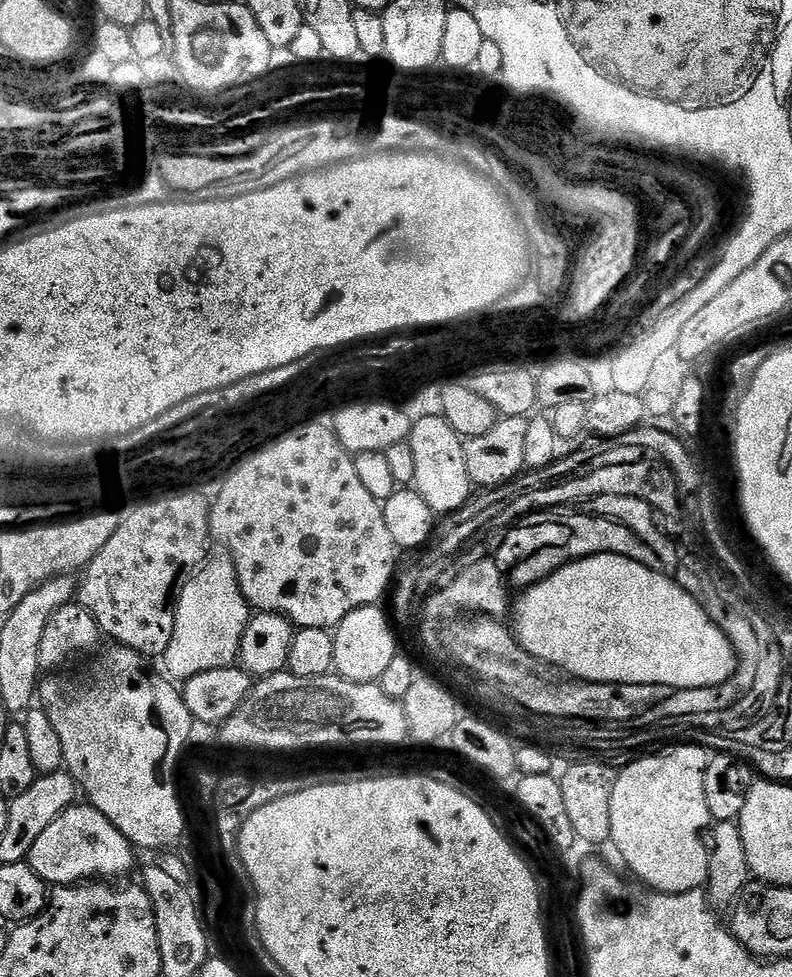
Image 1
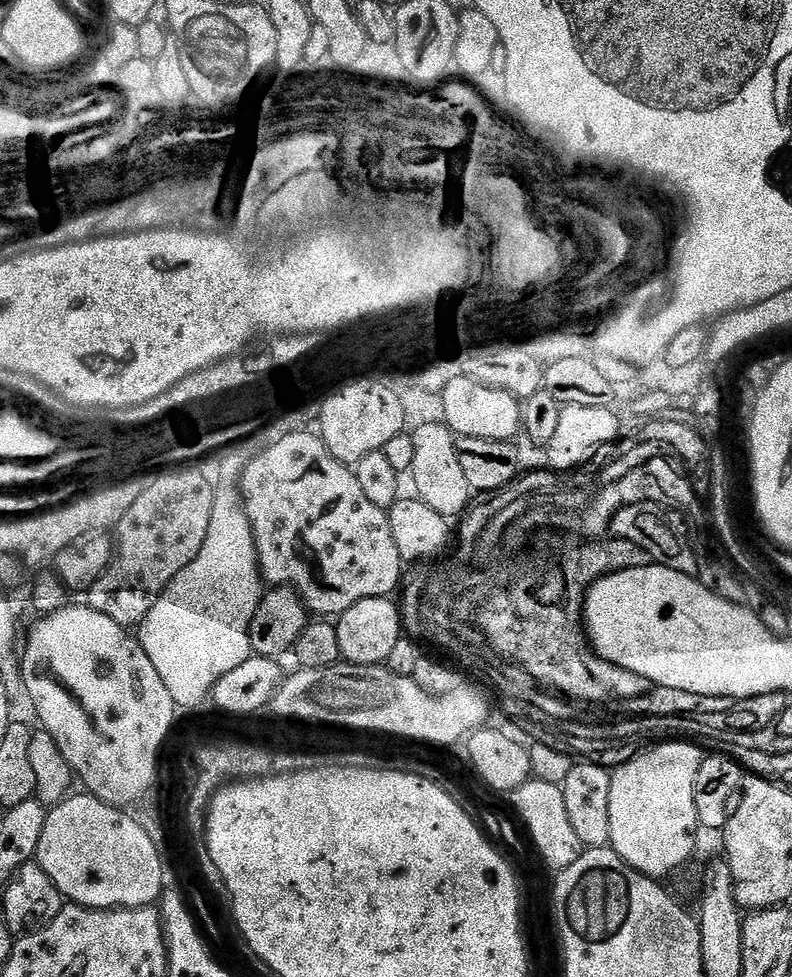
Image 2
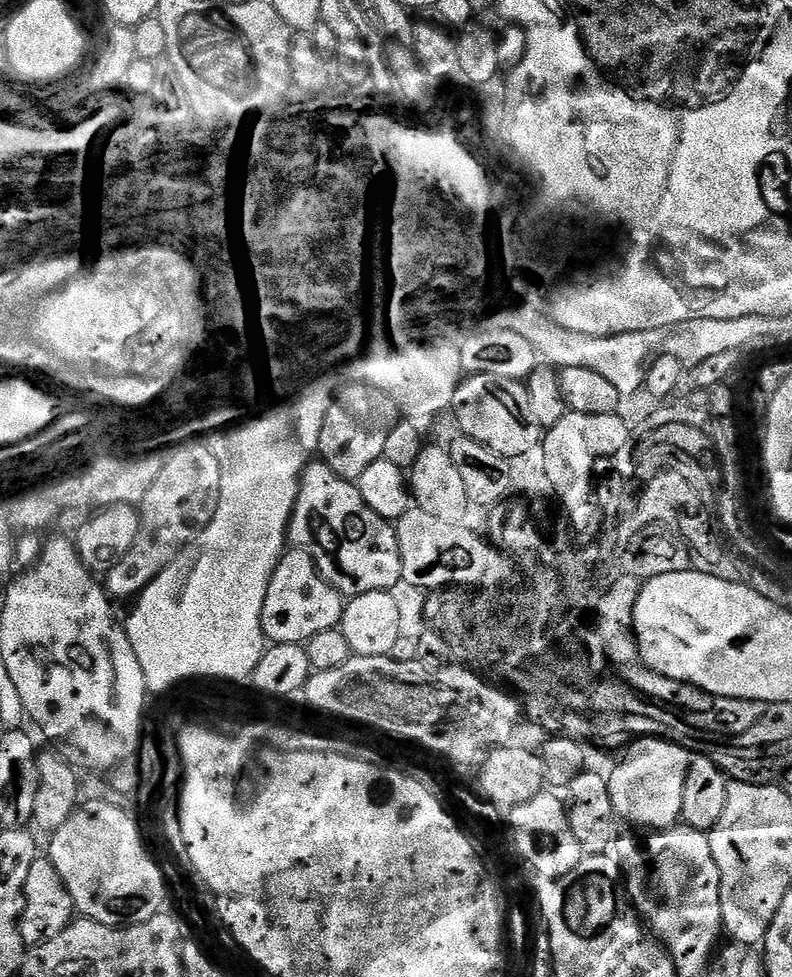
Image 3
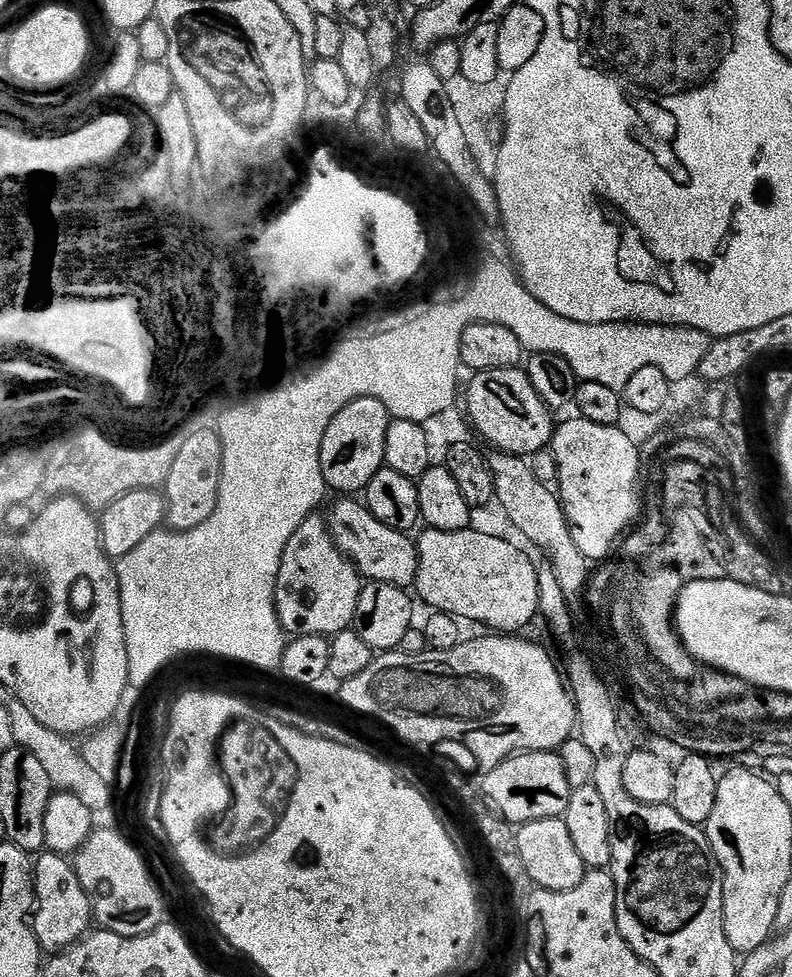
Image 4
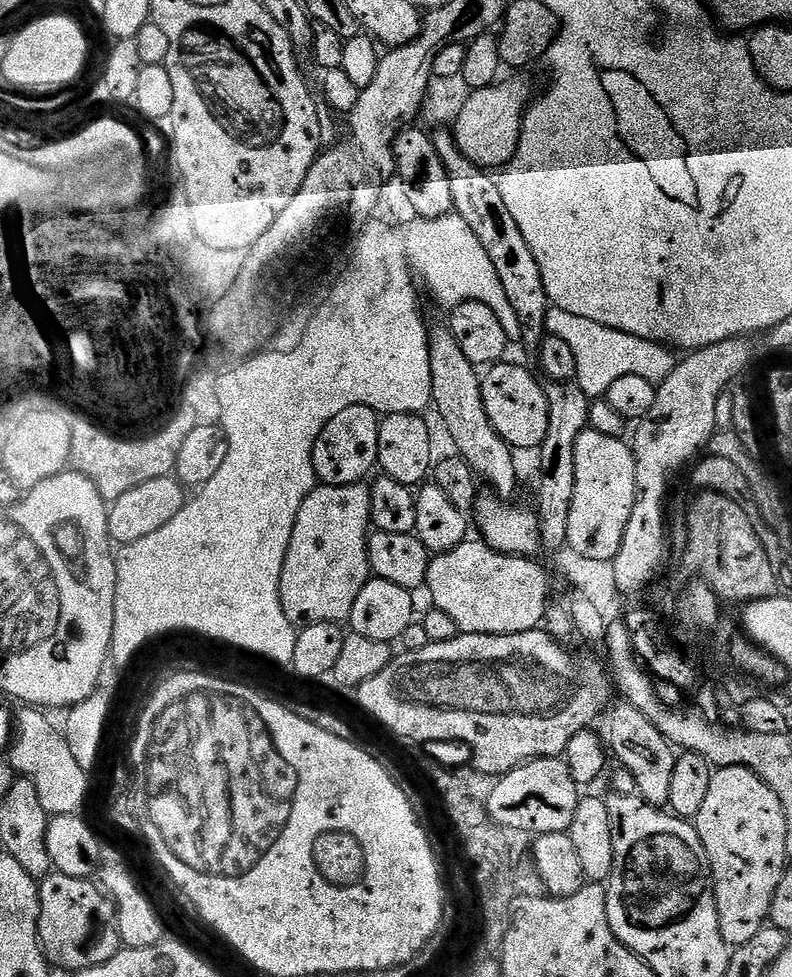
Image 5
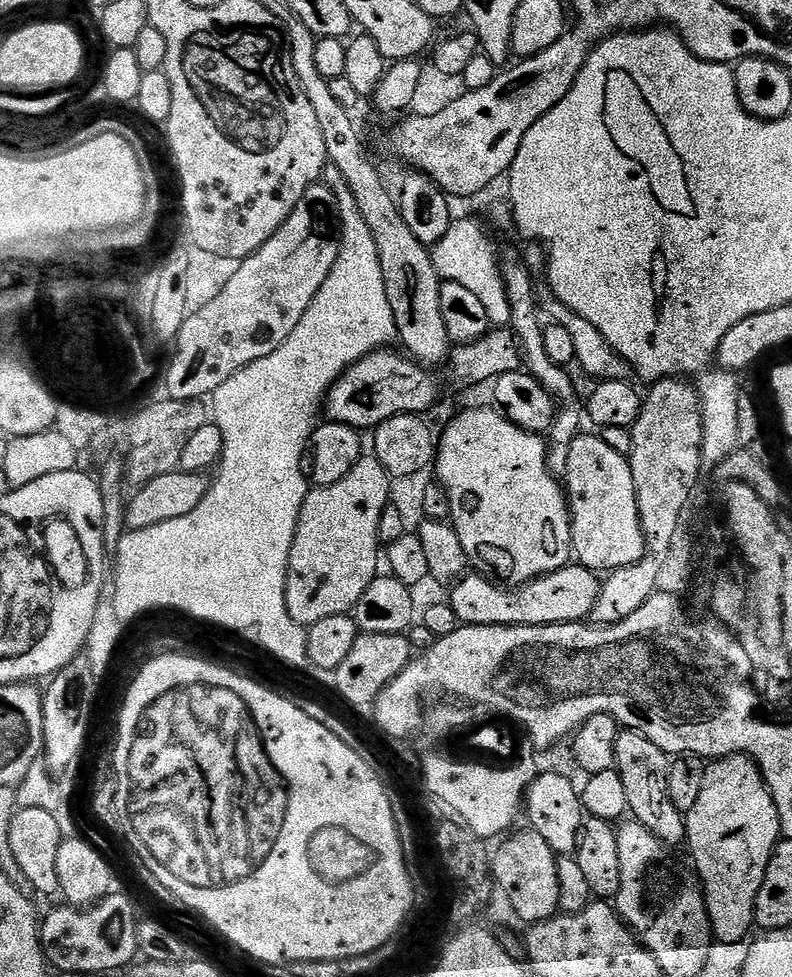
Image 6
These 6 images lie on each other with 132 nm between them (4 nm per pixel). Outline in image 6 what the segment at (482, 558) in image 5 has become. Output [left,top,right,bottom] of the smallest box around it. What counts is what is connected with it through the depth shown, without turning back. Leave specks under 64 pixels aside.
[450,562,602,626]

